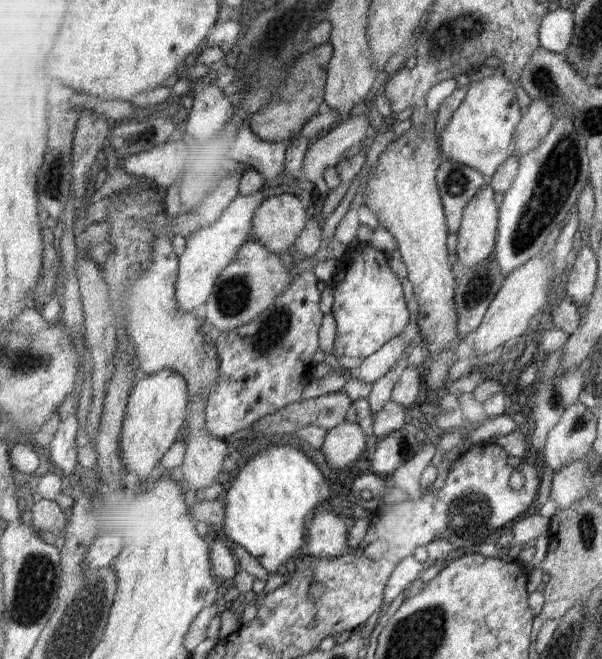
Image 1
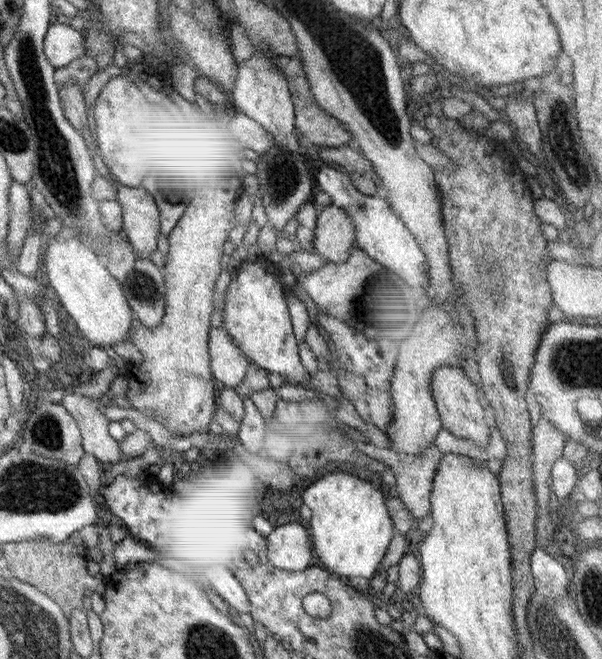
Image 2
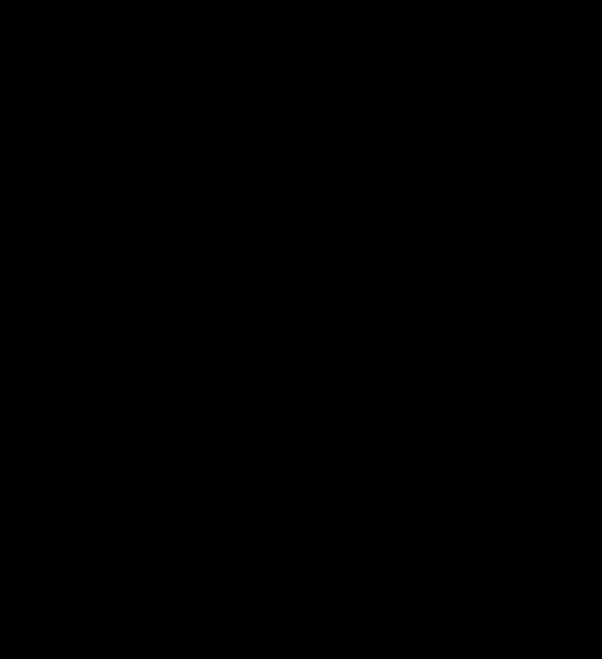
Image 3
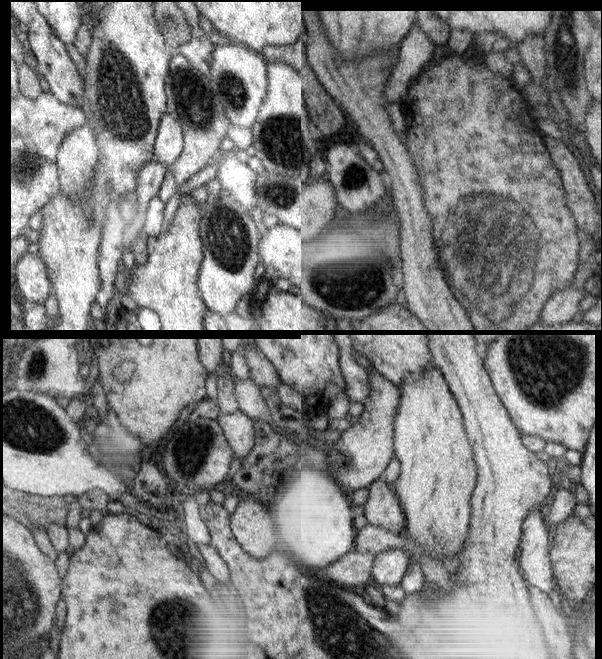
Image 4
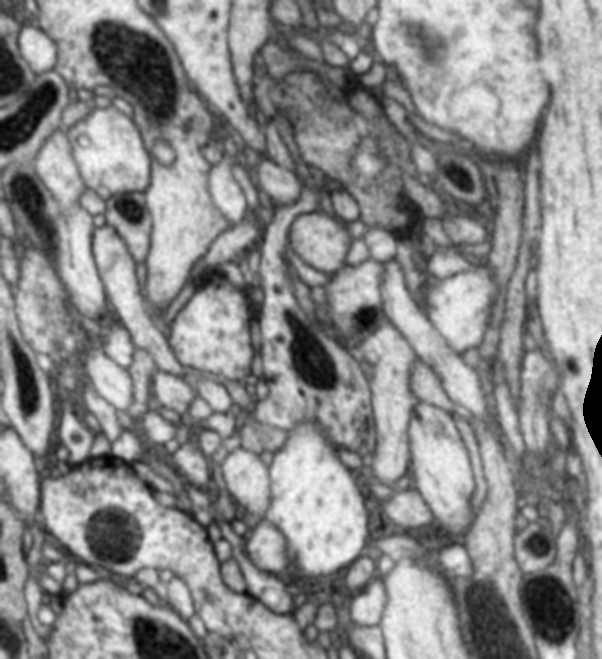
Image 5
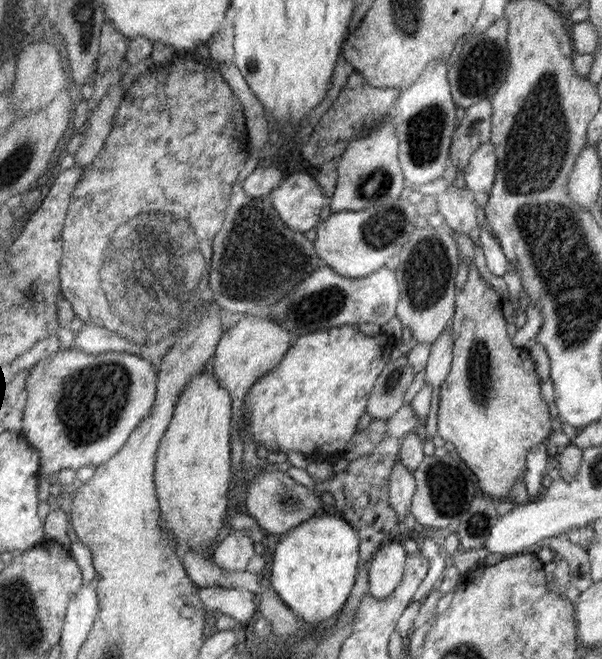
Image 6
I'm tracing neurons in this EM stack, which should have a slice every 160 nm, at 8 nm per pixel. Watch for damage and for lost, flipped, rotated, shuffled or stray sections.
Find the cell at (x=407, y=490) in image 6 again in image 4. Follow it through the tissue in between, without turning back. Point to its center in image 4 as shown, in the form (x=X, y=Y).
(x=238, y=430)

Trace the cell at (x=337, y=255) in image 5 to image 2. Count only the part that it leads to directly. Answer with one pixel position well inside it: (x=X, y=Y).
(x=335, y=230)

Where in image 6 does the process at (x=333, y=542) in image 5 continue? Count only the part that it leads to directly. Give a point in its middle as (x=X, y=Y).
(x=314, y=567)

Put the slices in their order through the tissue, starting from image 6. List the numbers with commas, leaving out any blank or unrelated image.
6, 4, 2, 1, 5

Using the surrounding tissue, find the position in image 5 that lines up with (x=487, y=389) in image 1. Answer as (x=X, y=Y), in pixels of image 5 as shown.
(x=97, y=409)

